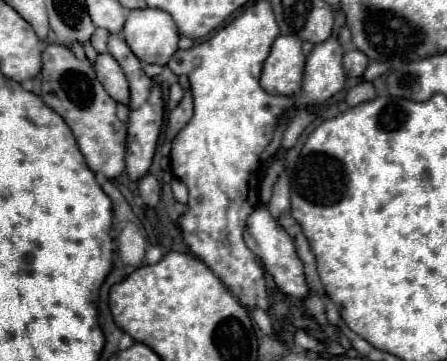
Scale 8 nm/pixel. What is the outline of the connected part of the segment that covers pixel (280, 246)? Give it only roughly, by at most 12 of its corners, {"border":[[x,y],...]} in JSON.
{"border":[[263,204],[247,220],[245,244],[285,296],[309,286],[293,238]]}

